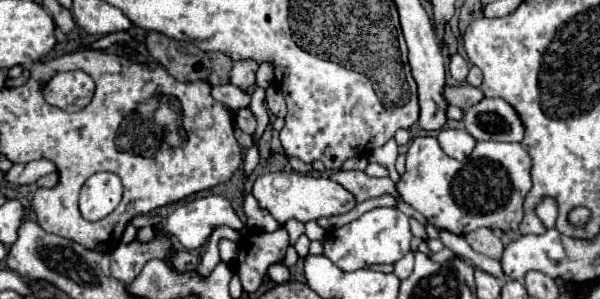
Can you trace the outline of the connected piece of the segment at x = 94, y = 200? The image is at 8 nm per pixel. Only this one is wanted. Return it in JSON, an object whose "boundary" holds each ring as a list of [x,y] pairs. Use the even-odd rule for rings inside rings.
{"boundary":[[[97,172],[81,188],[79,210],[85,220],[101,220],[110,214],[123,197],[123,186],[117,174]]]}

